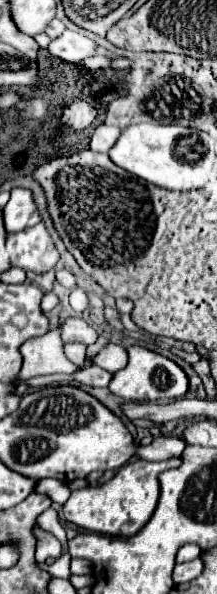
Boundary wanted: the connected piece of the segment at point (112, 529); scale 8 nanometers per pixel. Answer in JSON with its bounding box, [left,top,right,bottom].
[62,458,181,536]

